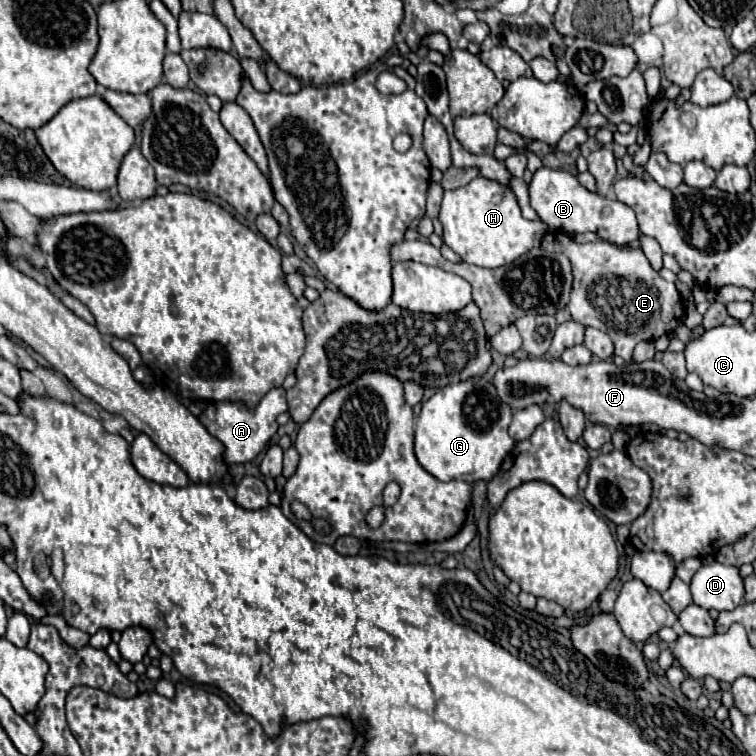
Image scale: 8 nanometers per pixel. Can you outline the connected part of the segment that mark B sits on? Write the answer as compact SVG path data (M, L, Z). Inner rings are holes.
M541 167L533 173L533 179L529 183L529 197L531 207L539 213L541 221L549 225L551 231L563 231L563 233L587 233L595 231L603 241L609 243L631 243L639 239L639 227L635 219L635 211L627 207L621 201L603 199L597 193L587 191L573 173L565 169L549 169ZM605 209L609 209L605 213Z

